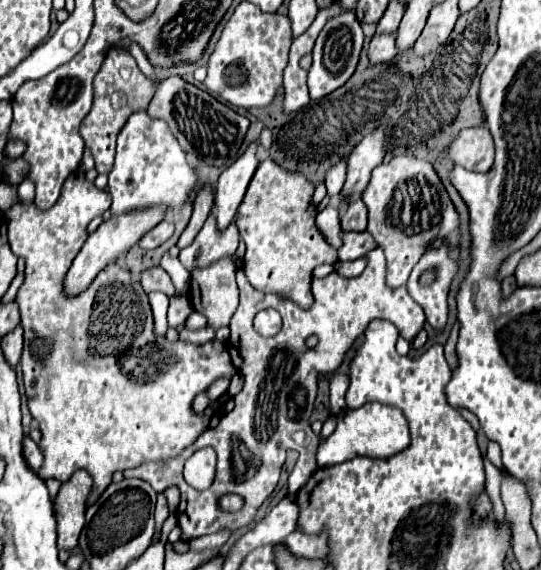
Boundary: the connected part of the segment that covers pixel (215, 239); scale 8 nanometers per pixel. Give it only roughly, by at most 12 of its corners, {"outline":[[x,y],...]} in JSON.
{"outline":[[211,213],[201,233],[181,249],[189,273],[223,257],[239,267],[235,223],[221,233]]}

